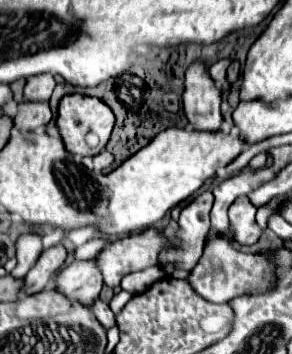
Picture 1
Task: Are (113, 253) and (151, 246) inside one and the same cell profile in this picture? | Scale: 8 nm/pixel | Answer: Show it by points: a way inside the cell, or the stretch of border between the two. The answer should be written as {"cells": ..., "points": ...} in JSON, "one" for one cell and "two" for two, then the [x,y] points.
{"cells":"one","points":[[132,252]]}

